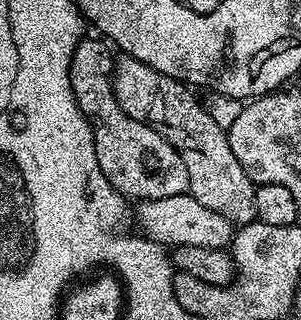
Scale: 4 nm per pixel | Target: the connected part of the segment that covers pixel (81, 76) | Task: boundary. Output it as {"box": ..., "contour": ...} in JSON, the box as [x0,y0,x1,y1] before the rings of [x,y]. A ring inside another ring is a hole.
{"box":[70,37,188,200],"contour":[[[81,37],[74,48],[70,82],[80,111],[92,123],[98,164],[106,180],[121,196],[128,197],[129,194],[135,200],[169,198],[188,193],[188,165],[184,163],[184,154],[159,130],[122,112],[112,93],[112,79],[109,77],[114,65],[113,51],[103,37],[88,37]]]}

